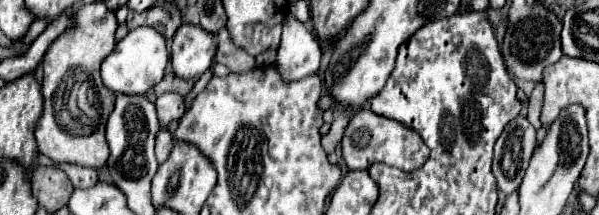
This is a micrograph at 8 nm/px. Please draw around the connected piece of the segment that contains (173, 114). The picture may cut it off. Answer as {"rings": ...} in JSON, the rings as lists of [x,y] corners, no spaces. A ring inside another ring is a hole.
{"rings":[[[164,93],[156,99],[156,113],[160,127],[168,129],[172,121],[178,121],[186,111],[184,99],[178,93]]]}

